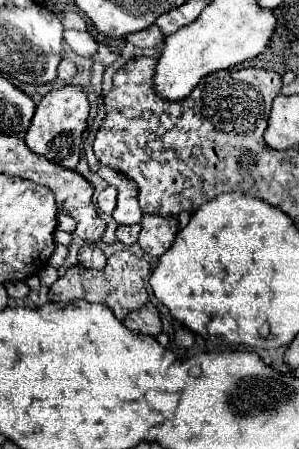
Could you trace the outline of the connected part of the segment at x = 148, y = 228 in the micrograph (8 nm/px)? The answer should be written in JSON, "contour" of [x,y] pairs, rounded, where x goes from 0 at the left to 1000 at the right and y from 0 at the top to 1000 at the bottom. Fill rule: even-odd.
{"contour":[[[488,477],[468,499],[475,499],[475,517],[468,517],[462,543],[475,548],[475,557],[515,575],[542,570],[575,548],[582,530],[589,530],[595,494],[555,490],[542,481]]]}

